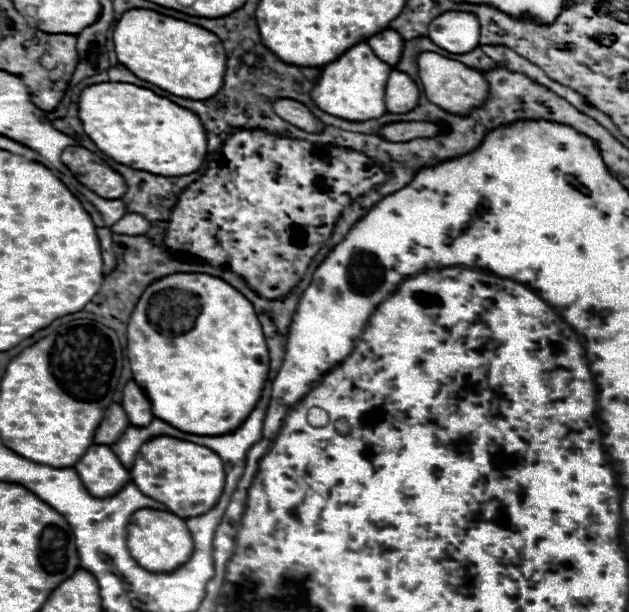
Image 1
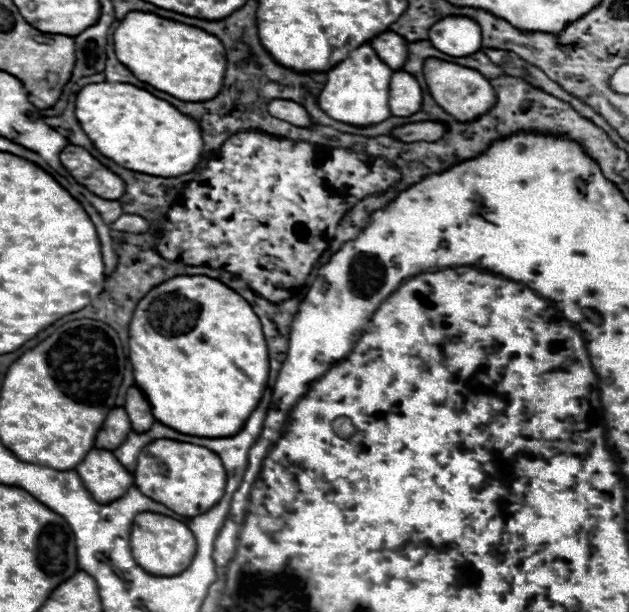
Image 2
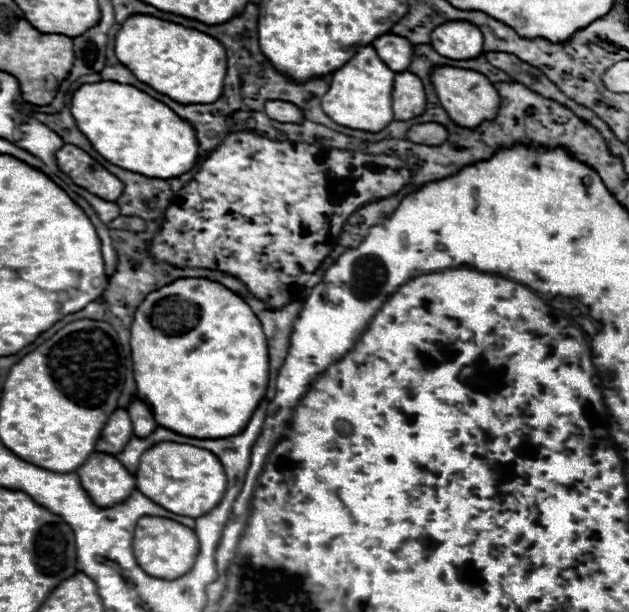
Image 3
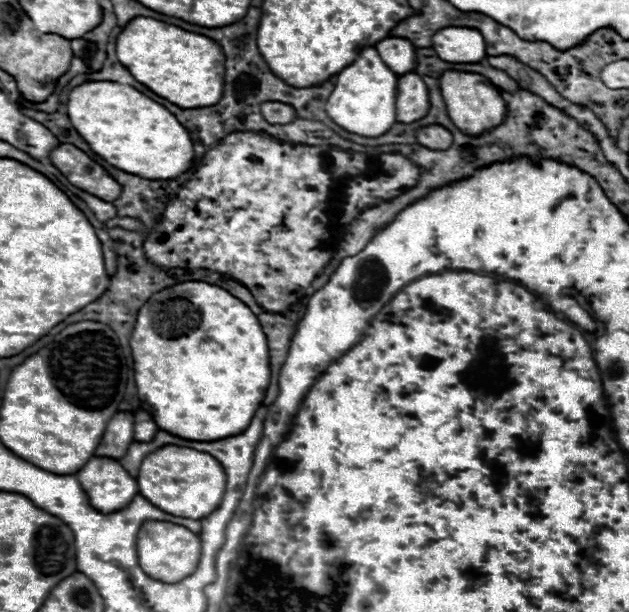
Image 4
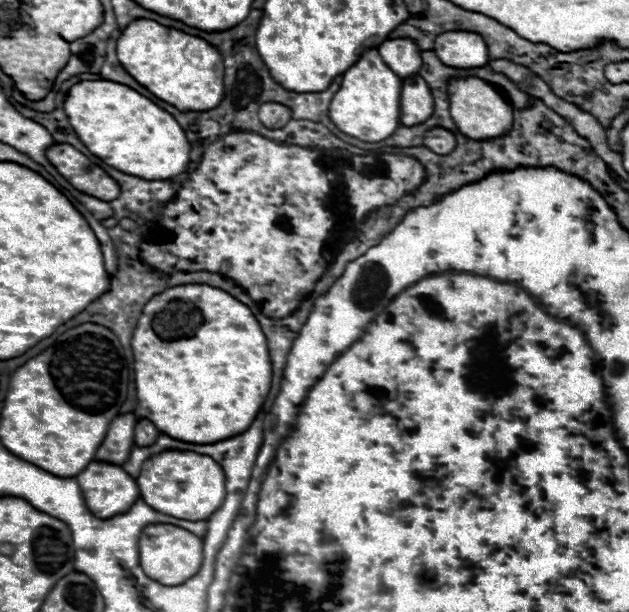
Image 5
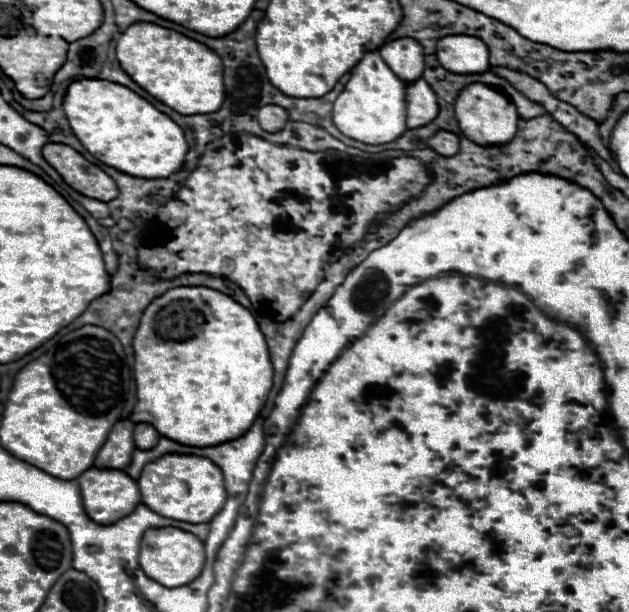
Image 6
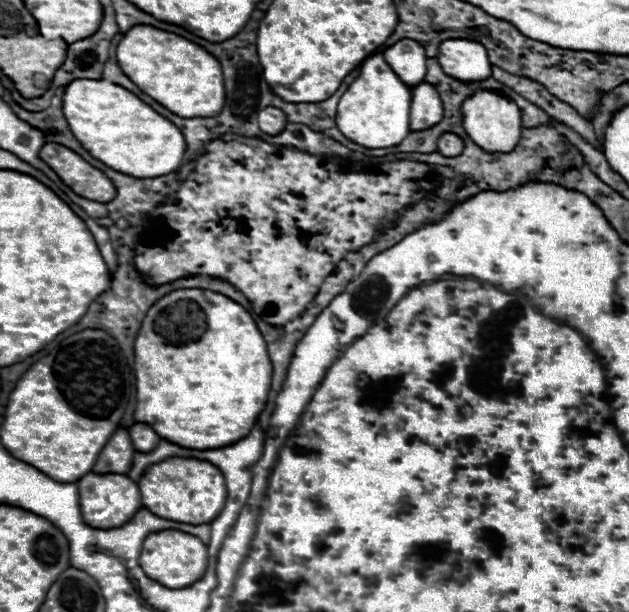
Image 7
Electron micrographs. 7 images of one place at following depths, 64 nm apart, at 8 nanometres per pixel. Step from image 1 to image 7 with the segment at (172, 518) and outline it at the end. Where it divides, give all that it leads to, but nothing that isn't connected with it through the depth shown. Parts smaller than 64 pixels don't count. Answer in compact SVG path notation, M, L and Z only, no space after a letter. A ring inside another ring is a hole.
M160 530L160 532L148 534L140 552L142 570L152 580L160 582L166 588L184 588L196 582L198 578L202 578L206 570L206 560L208 560L206 544L200 538L180 530Z

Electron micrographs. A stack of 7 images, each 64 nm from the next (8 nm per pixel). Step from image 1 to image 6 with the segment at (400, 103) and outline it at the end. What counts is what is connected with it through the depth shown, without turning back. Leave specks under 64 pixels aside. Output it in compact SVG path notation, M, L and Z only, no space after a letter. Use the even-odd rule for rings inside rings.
M418 78L416 82L406 84L406 126L418 128L426 126L436 118L438 114L438 102L434 90L424 82L424 78Z

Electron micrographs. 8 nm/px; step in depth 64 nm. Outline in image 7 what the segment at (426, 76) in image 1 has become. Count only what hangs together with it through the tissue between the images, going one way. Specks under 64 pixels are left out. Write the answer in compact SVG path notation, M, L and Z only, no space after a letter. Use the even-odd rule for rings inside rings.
M478 90L462 102L460 110L462 110L464 130L468 132L472 142L476 142L478 146L484 146L484 150L512 150L512 146L516 146L522 130L522 118L514 102L490 90Z

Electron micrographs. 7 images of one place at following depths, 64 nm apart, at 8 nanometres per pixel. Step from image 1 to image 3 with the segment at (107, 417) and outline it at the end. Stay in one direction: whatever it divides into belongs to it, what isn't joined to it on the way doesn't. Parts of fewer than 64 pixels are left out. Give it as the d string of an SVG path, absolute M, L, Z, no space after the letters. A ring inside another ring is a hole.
M118 408L110 414L98 442L96 442L96 452L106 452L116 456L130 440L132 436L132 422L130 416L124 408Z

